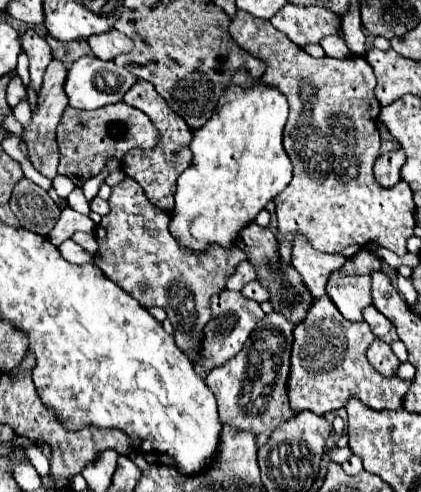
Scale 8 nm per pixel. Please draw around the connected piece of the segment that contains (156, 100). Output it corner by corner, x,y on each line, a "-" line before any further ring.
136,80
134,86
124,94
124,102
128,106
134,106
138,110
142,110
150,122
156,126
156,130
160,132
160,140
154,148
150,150
130,150
124,160
122,160
122,170
126,176
134,178
142,188
144,194
148,196
148,200
158,206
160,210
168,210
172,212
174,206
174,195
176,192
178,176
190,166
192,162
192,150
190,150
190,140
192,140
192,130
186,126
186,122
182,118
178,118
170,106
164,102
164,98
156,92
156,88
146,82
146,80

